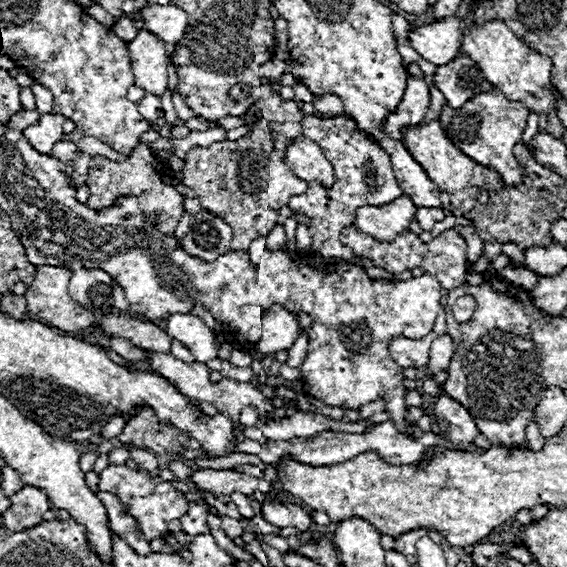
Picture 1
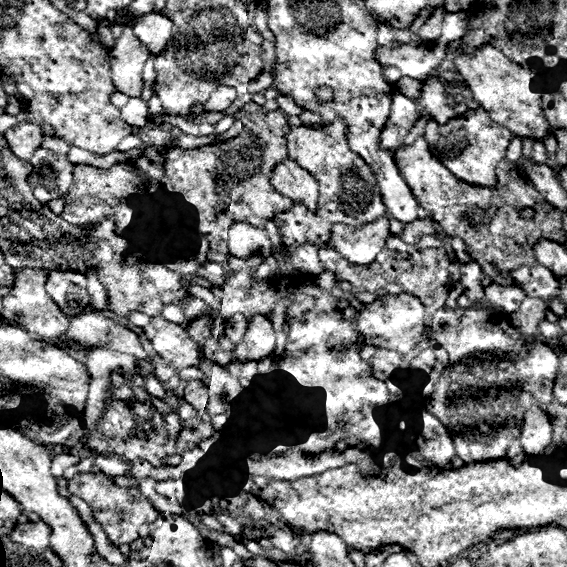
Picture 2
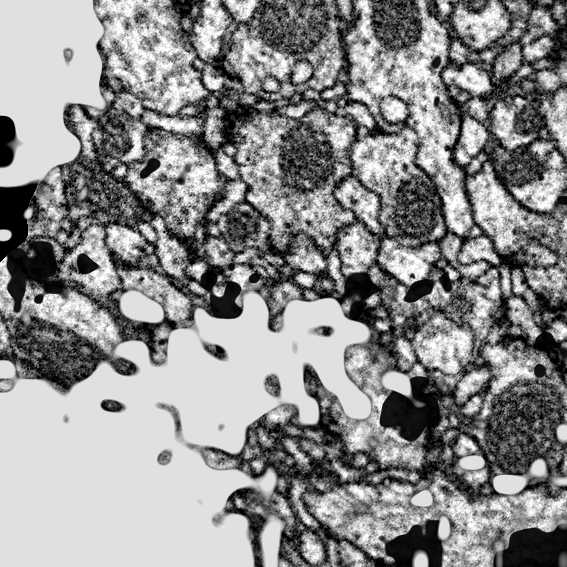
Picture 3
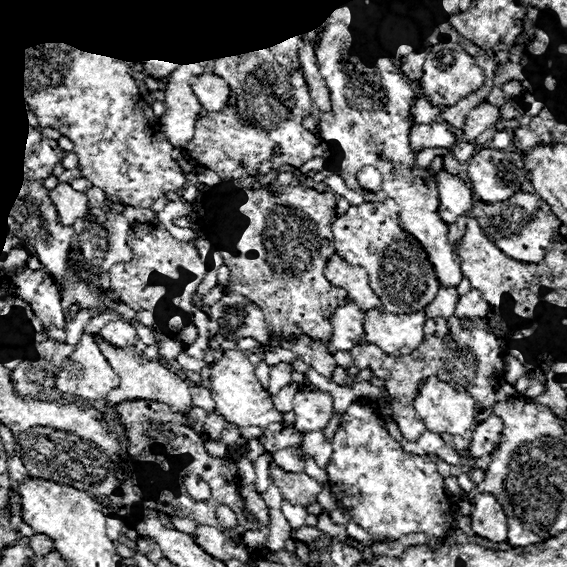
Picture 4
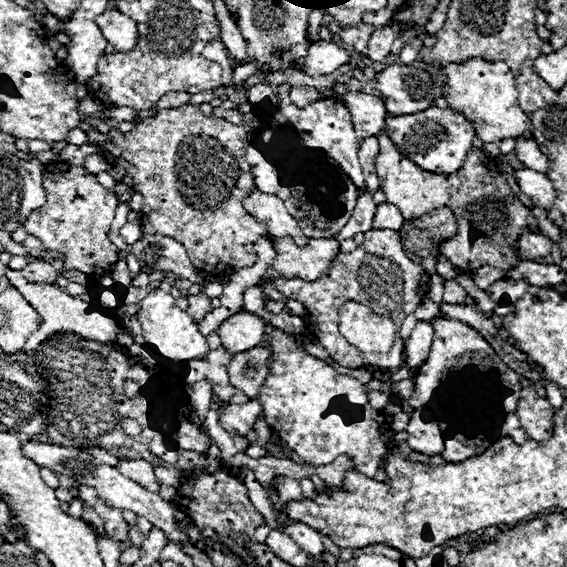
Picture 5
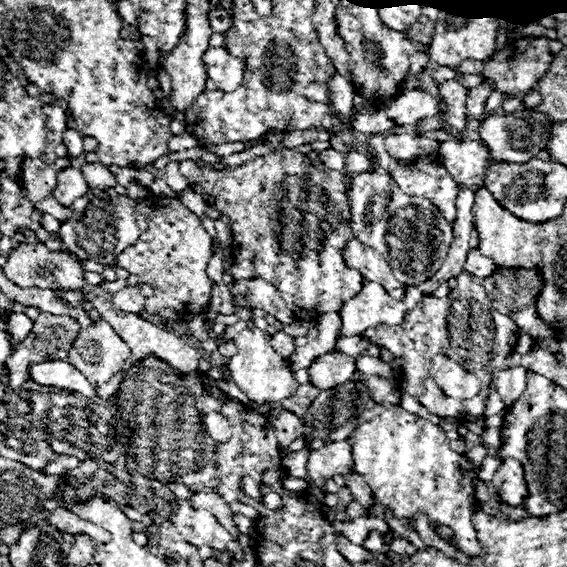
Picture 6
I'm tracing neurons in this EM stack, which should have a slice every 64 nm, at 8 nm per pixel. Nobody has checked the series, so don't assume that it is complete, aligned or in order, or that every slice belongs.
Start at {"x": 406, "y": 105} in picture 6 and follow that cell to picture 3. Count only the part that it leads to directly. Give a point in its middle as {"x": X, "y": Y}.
{"x": 478, "y": 83}

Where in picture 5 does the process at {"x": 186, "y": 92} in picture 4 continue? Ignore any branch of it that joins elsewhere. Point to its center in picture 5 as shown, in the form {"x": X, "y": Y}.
{"x": 86, "y": 44}

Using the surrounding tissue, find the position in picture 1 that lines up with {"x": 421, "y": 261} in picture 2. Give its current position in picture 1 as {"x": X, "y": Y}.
{"x": 439, "y": 244}

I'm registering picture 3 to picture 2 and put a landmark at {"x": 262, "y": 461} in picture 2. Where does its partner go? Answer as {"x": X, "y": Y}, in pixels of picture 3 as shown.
{"x": 296, "y": 467}

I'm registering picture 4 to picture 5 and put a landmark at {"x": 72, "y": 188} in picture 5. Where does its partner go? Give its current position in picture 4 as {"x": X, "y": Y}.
{"x": 157, "y": 249}

